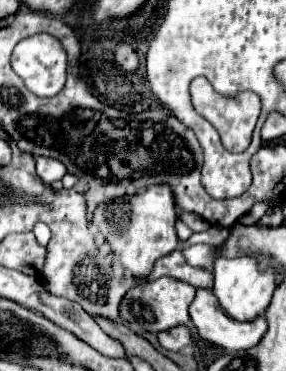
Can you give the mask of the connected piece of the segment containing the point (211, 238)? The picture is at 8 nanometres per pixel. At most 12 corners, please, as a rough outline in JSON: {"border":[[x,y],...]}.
{"border":[[209,227],[193,233],[185,245],[219,245],[227,239],[229,229]]}

